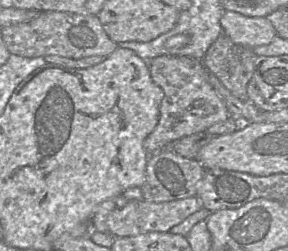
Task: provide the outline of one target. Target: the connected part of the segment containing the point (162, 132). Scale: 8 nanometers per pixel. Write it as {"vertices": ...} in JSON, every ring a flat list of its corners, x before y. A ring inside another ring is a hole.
{"vertices":[[163,54,149,61,149,69,154,83,164,91,164,97,158,123,143,142,148,154,168,148,185,136,206,131,209,126,229,117,223,100,209,82,210,72,205,68,203,59]]}

